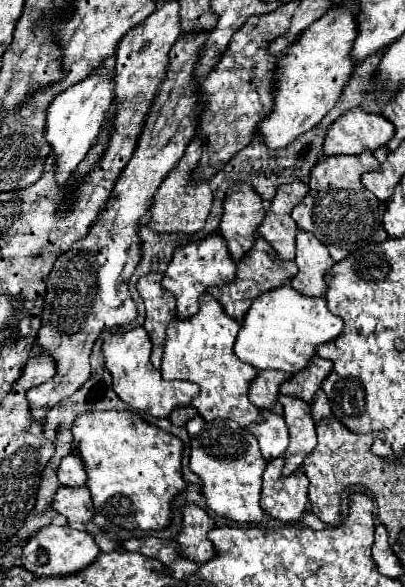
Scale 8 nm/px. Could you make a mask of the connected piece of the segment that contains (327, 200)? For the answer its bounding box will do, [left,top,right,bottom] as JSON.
[292,153,388,261]

